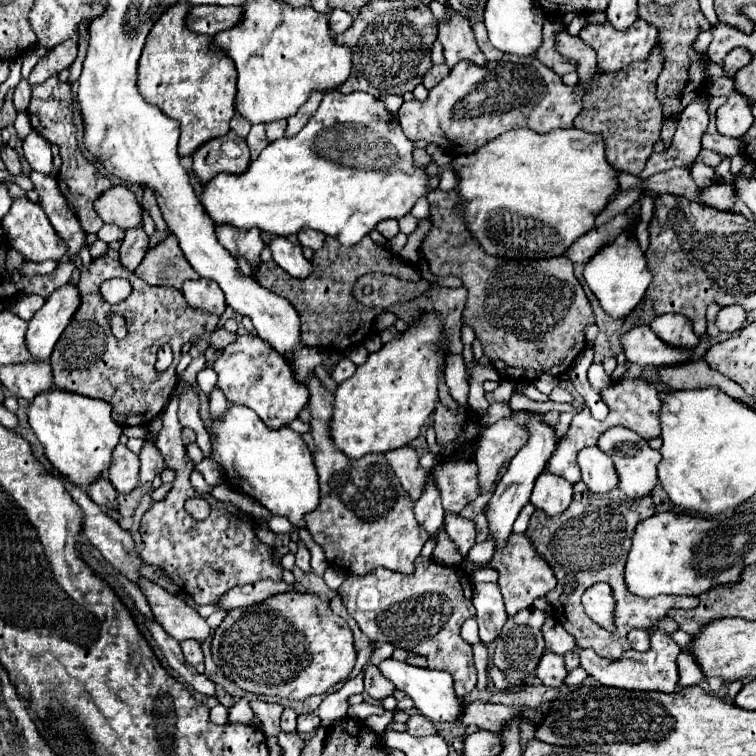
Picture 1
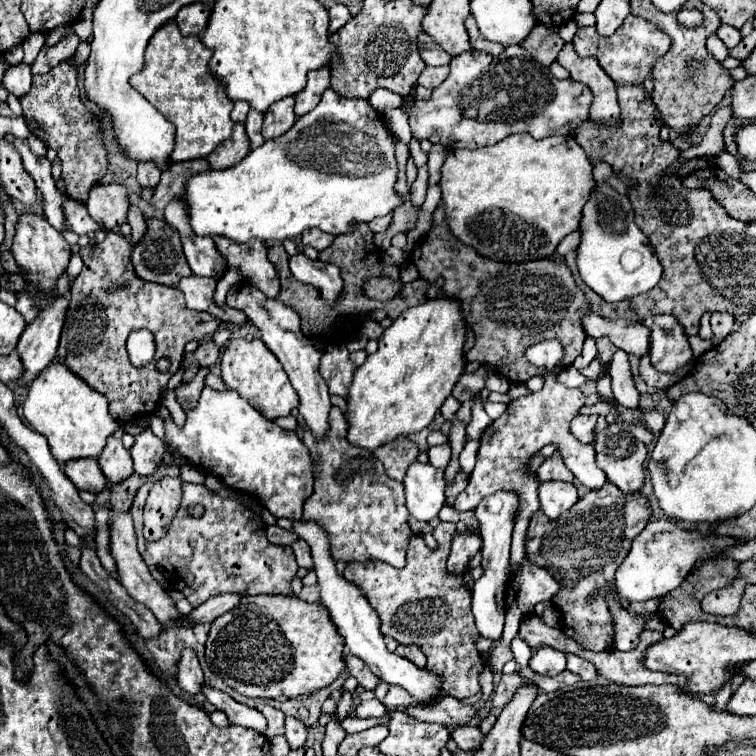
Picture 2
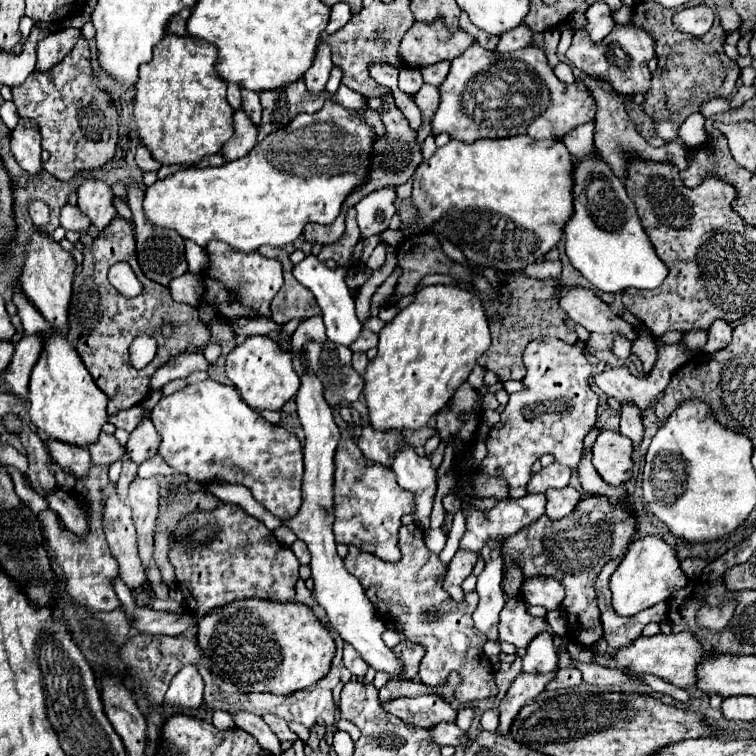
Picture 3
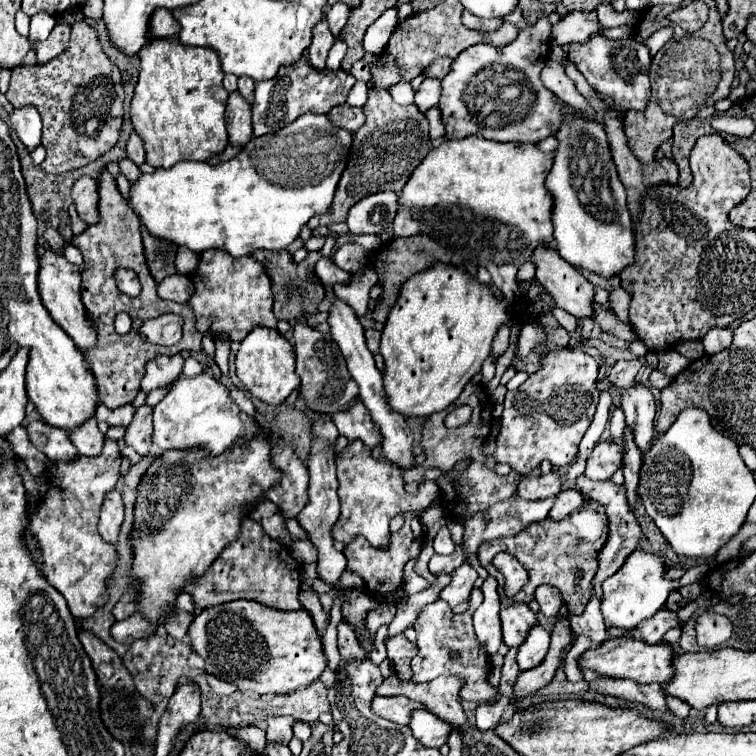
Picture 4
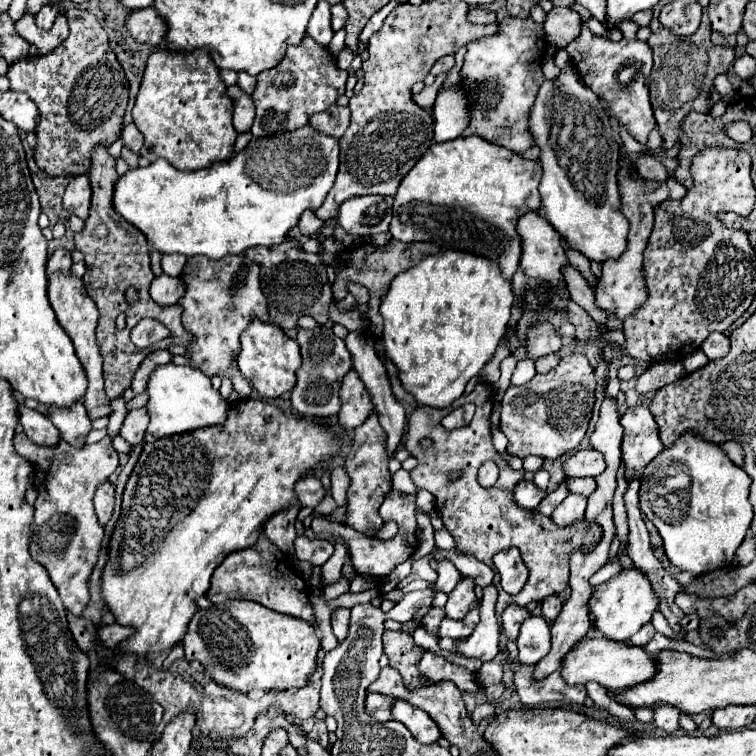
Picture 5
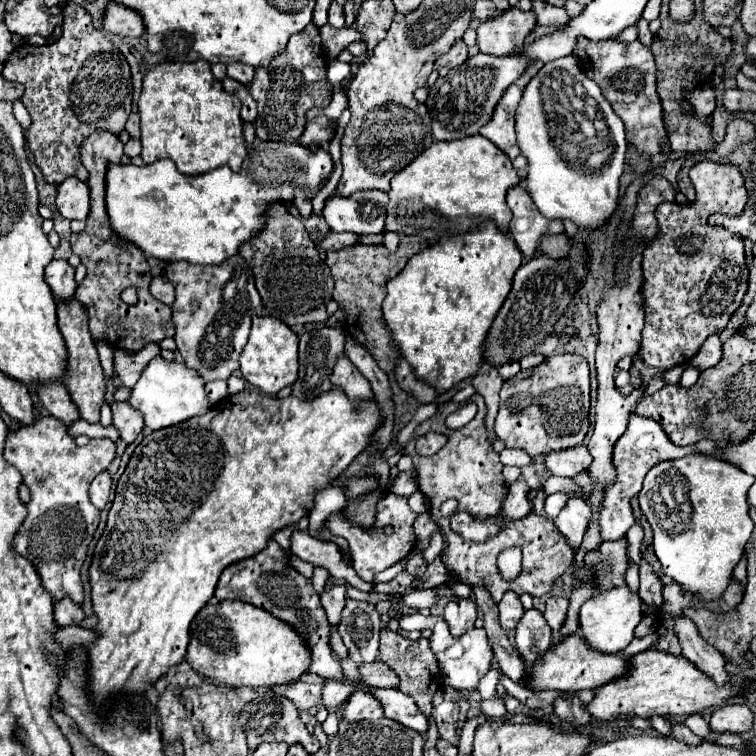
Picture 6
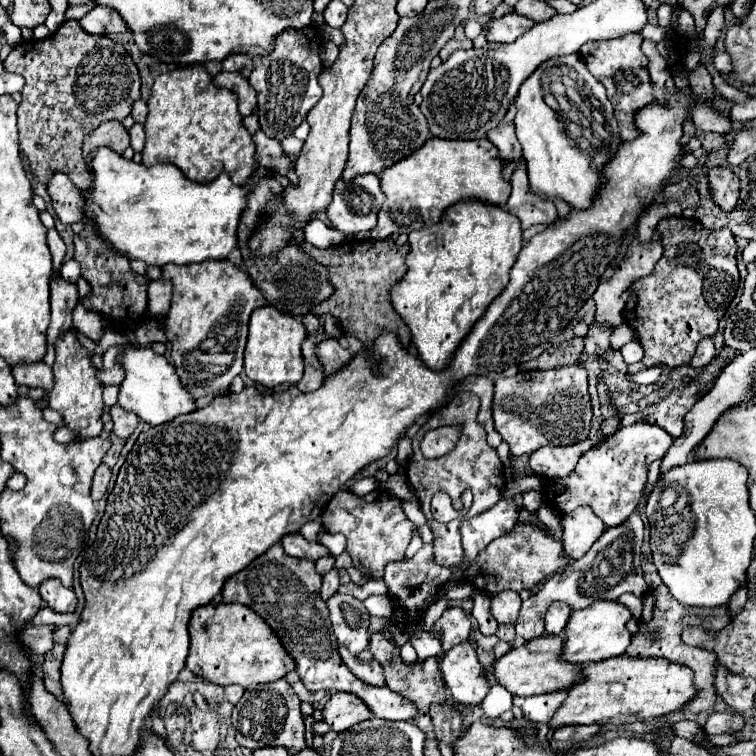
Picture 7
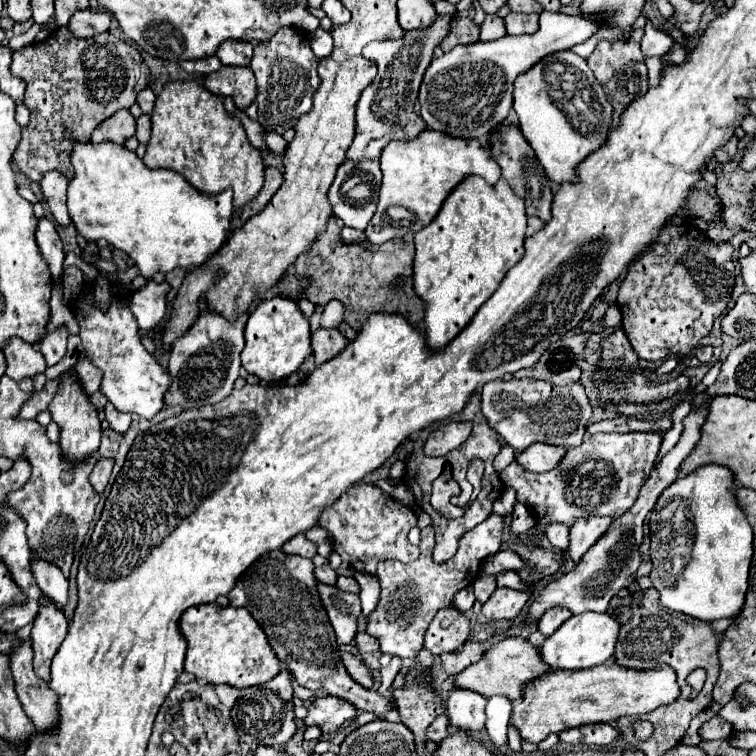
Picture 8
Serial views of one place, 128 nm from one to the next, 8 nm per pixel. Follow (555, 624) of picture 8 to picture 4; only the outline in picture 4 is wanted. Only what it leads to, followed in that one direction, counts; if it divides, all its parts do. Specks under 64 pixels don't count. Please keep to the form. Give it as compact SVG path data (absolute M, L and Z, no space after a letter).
M542 584L540 588L536 588L536 602L542 606L544 616L558 616L560 606L562 606L560 590L548 584Z

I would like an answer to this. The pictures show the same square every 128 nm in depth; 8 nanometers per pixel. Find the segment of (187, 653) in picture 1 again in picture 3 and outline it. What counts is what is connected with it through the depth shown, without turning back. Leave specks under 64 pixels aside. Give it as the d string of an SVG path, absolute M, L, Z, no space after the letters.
M184 666L170 682L170 688L166 692L164 704L166 706L182 706L182 708L196 708L202 702L202 690L204 682L198 674L196 666Z

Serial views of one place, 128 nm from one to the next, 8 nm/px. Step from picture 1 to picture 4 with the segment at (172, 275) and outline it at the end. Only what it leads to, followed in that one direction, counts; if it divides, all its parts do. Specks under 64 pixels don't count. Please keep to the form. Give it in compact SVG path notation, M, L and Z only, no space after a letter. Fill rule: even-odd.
M128 158L120 162L120 170L122 170L122 174L128 178L130 186L132 186L132 184L134 184L134 182L140 178L140 174L142 174L142 172L140 172L140 168L138 168L138 166L136 166L132 160L128 160ZM142 226L142 242L144 242L144 256L148 270L156 282L164 280L166 276L176 272L174 258L176 258L176 244L168 244L168 240L156 240L146 228Z

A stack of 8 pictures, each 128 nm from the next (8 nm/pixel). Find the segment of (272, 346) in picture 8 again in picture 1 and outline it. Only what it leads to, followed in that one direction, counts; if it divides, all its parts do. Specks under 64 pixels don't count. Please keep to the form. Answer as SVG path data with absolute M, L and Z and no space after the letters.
M252 334L240 336L234 344L224 348L214 362L214 370L218 374L216 386L224 392L226 400L230 404L244 404L252 408L272 430L288 426L296 420L310 398L308 388L300 388L300 384L296 384L292 366L270 344Z

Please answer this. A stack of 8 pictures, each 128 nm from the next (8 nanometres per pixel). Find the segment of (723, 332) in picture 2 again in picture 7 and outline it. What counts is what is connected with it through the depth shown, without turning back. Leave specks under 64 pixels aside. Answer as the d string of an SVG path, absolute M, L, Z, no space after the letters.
M704 338L700 344L698 344L698 350L694 354L694 358L690 360L690 366L692 368L704 368L712 362L712 358L716 356L716 350L714 350L714 342L712 338Z

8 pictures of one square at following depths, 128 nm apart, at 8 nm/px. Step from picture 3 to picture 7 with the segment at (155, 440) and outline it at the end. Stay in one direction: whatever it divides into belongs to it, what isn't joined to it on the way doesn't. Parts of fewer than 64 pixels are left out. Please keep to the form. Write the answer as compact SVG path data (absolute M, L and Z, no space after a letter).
M114 404L110 408L110 416L112 416L112 422L114 422L114 434L118 438L126 440L134 432L134 428L138 426L138 416L124 410L124 408L120 408L118 404Z

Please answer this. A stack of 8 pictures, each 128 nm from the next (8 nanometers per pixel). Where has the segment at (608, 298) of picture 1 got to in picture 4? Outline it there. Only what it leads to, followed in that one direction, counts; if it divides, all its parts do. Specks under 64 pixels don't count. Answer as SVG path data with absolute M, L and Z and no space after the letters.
M580 112L566 118L554 134L560 146L548 174L548 190L554 196L554 240L558 254L572 266L596 272L602 278L618 276L634 264L634 230L626 206L626 190L618 180L610 156L606 132L596 120L586 120Z

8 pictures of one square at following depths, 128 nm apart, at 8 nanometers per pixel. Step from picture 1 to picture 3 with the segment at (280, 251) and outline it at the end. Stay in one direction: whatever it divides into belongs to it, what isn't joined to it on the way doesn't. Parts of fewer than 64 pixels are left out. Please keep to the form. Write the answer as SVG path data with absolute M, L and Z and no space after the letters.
M310 254L310 256L306 256L300 264L294 266L292 274L294 274L294 278L296 278L302 286L306 286L306 288L314 294L314 298L316 298L320 310L322 310L322 318L324 318L324 324L326 324L328 340L340 342L340 344L344 344L344 346L350 346L350 344L358 338L358 334L360 334L360 330L362 330L362 324L360 324L360 320L356 318L356 312L354 312L354 298L352 298L352 292L350 292L350 288L348 288L346 282L344 282L346 270L344 270L344 268L332 270L332 268L328 268L326 264L322 264L316 256Z

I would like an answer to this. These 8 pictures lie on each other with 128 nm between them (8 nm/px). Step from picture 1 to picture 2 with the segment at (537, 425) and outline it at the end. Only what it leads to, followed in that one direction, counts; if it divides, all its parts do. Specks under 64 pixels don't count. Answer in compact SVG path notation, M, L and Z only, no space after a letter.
M496 492L484 498L476 508L476 518L480 520L480 536L482 536L484 576L476 580L478 584L474 586L474 592L472 592L472 612L474 612L476 628L480 636L490 640L500 640L502 628L504 628L506 612L504 594L506 594L506 582L510 576L510 536L512 536L518 504L520 502L514 492Z

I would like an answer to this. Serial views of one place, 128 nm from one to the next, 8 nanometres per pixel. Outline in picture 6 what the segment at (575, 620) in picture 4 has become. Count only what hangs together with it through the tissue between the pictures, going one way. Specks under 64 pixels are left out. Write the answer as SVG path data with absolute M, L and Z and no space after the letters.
M630 416L628 428L626 432L620 436L620 440L614 446L614 468L616 468L616 484L606 486L606 496L604 496L604 506L600 512L600 528L602 528L602 538L604 540L620 540L626 536L628 528L634 524L634 516L632 516L632 508L630 508L630 498L636 496L642 488L642 480L646 476L646 472L662 462L662 460L672 460L672 458L680 458L692 452L702 452L708 456L718 456L722 452L720 444L714 440L702 440L694 446L688 448L680 448L676 444L670 444L670 440L664 436L664 430L660 428L660 424L656 424L652 418L644 418L644 416Z

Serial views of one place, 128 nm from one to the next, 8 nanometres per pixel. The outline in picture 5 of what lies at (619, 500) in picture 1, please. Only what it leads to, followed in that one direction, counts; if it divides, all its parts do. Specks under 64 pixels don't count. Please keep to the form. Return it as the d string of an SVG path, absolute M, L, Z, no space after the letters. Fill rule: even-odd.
M476 384L474 390L470 394L464 394L462 398L458 398L452 406L462 406L466 402L474 402L476 404L476 414L472 418L472 422L464 428L458 428L458 430L446 430L440 420L448 414L448 408L446 410L434 410L434 408L416 408L408 420L408 434L406 434L406 450L418 458L418 466L410 472L410 478L412 482L418 486L418 488L424 488L428 490L434 498L436 498L436 512L440 514L440 518L444 520L444 526L452 532L454 540L456 540L456 550L460 552L468 552L468 554L474 554L480 562L488 564L490 568L494 568L492 564L492 556L500 550L506 550L510 546L516 546L524 558L524 564L528 566L529 576L525 587L520 594L516 596L508 596L506 592L502 592L500 588L500 576L496 574L494 576L494 586L498 588L498 604L496 604L496 614L502 614L504 608L508 604L518 604L518 606L526 606L530 602L540 602L544 596L550 596L550 594L560 594L566 586L568 586L568 560L570 560L570 554L580 550L580 548L592 548L592 544L596 544L596 540L600 540L600 526L598 524L588 524L586 520L580 520L576 524L570 524L568 528L560 528L552 522L552 518L548 516L540 516L538 512L534 510L522 510L518 508L518 504L512 500L512 492L514 492L514 486L524 478L524 472L516 472L512 470L508 464L498 464L500 468L500 478L498 482L492 486L492 488L482 488L476 480L476 474L478 474L478 468L484 460L498 460L498 452L494 450L492 446L492 436L490 436L490 412L492 412L492 388L488 390L490 386L486 384ZM424 438L430 438L432 440L432 446L430 448L422 448L420 442ZM452 470L460 470L462 476L458 480L450 480L448 474Z

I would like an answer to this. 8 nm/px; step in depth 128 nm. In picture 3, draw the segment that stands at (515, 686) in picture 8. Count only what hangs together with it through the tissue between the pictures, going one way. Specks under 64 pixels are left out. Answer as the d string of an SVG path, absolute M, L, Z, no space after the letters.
M678 632L678 634L656 634L650 638L640 636L638 640L632 642L632 646L618 650L614 654L614 662L620 668L628 668L640 674L660 676L678 688L692 688L696 684L696 668L700 660L704 660L706 656L710 656L710 652L702 648L702 644L696 640L694 634Z

